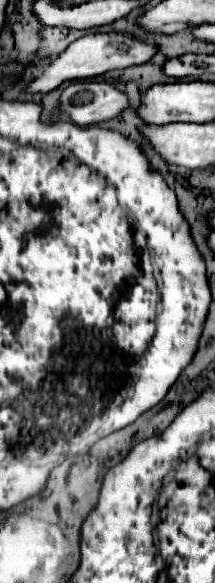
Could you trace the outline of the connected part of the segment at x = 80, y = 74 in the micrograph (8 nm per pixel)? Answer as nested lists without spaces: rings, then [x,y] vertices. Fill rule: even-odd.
[[[90,33],[90,35],[84,35],[84,37],[76,39],[74,43],[70,43],[68,49],[64,53],[60,53],[46,67],[46,71],[42,71],[38,77],[34,77],[24,87],[24,93],[50,93],[56,87],[60,87],[64,81],[88,79],[88,77],[96,77],[96,75],[102,75],[102,73],[112,71],[112,69],[124,69],[130,65],[146,63],[154,55],[154,51],[156,49],[152,45],[138,43],[126,33]]]

